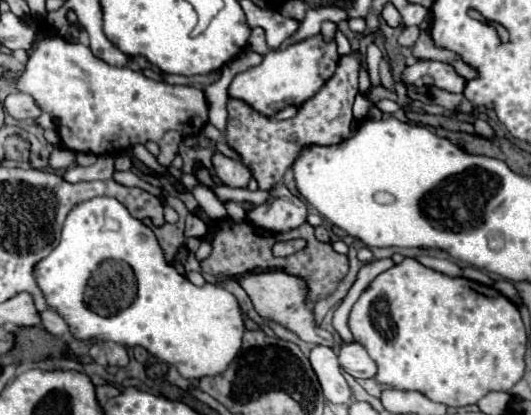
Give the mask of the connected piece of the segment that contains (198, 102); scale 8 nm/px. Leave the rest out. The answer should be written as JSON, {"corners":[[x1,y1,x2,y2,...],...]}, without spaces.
{"corners":[[44,27,44,39,40,41,38,49,28,57,26,71,18,77,16,89,28,93,36,99,42,111,54,115,62,145,72,151,86,151,86,153,118,153,128,149,136,143,154,141,160,147,158,163,170,167,174,157,178,155,178,145,184,137,196,135,202,125,208,123,208,101,202,89,194,85,168,85,164,81,148,79,144,73,136,73,128,67,112,67,102,59,94,57,90,47,84,43,72,45,64,37,50,33]]}

